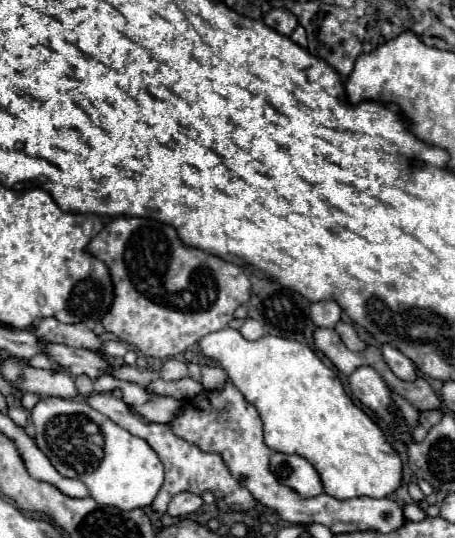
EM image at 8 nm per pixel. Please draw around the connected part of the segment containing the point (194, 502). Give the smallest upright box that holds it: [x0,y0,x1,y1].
[167,493,201,517]

